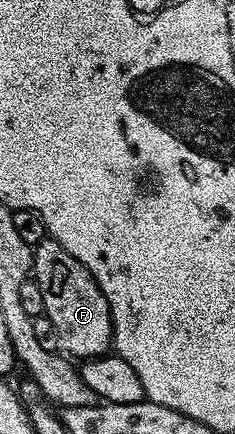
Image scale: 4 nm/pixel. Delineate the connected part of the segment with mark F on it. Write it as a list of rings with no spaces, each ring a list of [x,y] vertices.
[[[42,240],[33,249],[33,276],[39,279],[39,292],[43,295],[43,308],[67,348],[72,348],[80,358],[108,355],[113,344],[111,307],[99,284],[73,254],[69,254],[56,240]]]

